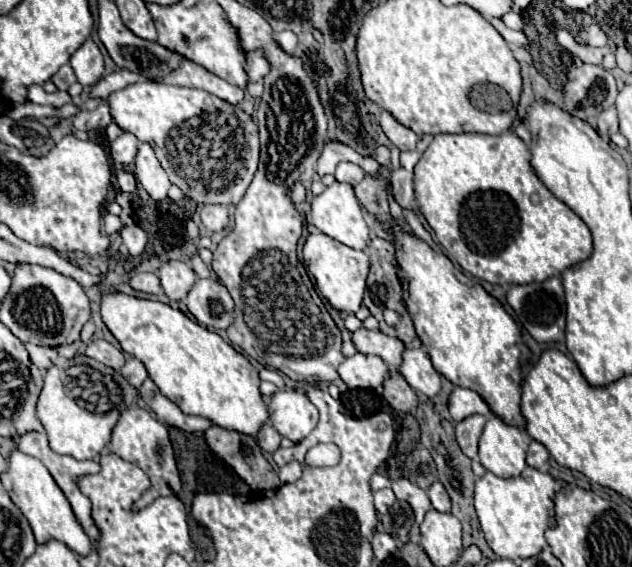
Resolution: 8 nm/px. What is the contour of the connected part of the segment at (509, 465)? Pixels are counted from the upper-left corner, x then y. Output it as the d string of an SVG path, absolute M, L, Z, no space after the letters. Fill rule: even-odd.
M494 415L486 421L480 437L480 463L498 477L516 477L526 467L530 441L524 429L508 425Z

